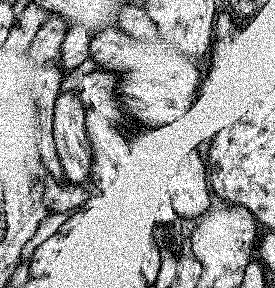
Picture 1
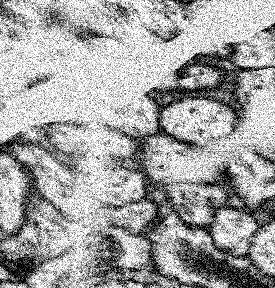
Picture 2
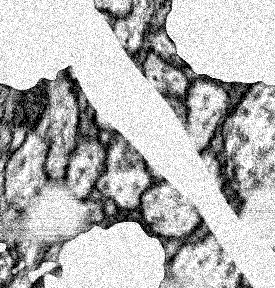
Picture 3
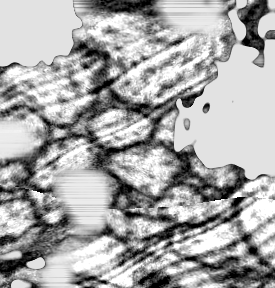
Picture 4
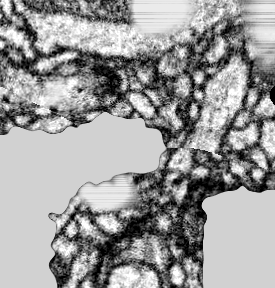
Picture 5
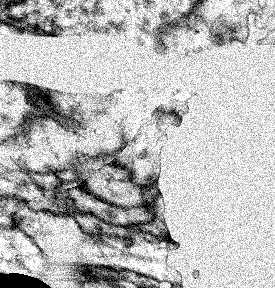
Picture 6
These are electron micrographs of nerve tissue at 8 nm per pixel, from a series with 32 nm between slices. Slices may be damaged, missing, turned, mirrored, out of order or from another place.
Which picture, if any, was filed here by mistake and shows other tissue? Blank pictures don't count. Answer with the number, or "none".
5

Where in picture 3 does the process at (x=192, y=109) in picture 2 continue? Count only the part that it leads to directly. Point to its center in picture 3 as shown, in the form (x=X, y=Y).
(x=166, y=207)

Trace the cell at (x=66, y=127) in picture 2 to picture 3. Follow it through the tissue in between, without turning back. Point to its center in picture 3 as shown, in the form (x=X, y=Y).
(x=162, y=45)

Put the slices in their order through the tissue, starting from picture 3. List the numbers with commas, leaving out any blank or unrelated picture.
3, 1, 6, 4, 2

